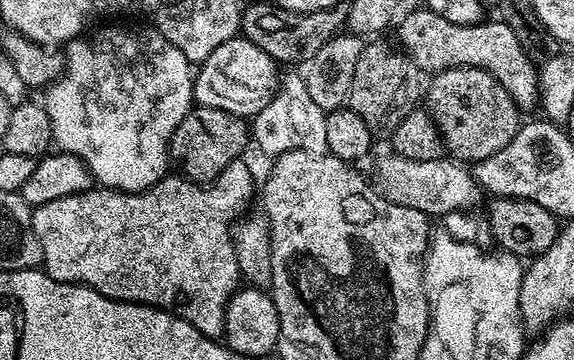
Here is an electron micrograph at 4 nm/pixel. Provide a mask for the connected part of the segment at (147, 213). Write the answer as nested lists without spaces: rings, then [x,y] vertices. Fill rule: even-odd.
[[[238,158],[229,162],[223,172],[211,183],[195,183],[195,181],[184,178],[182,175],[168,174],[163,179],[158,180],[153,187],[146,188],[144,192],[120,192],[113,188],[95,186],[89,192],[73,194],[69,198],[57,198],[57,202],[45,202],[40,208],[34,209],[31,214],[33,230],[41,242],[41,250],[43,251],[42,267],[47,275],[55,280],[60,280],[66,284],[83,284],[86,288],[97,290],[110,300],[126,300],[129,304],[148,304],[150,308],[162,308],[164,312],[171,312],[174,316],[180,316],[185,322],[189,322],[189,326],[201,330],[201,334],[212,338],[222,337],[225,330],[227,303],[231,301],[232,294],[241,284],[237,254],[231,241],[231,225],[239,219],[241,213],[248,207],[246,204],[250,202],[251,195],[254,192],[256,195],[257,192],[257,184],[255,188],[255,180],[251,177],[251,168],[244,160]]]

